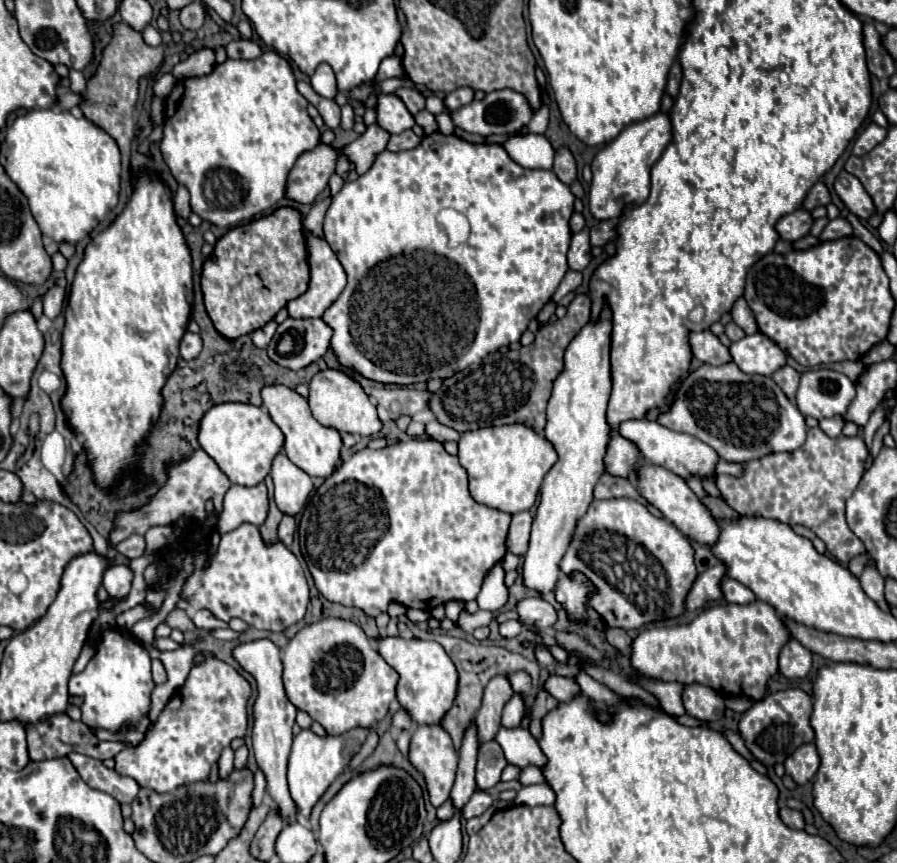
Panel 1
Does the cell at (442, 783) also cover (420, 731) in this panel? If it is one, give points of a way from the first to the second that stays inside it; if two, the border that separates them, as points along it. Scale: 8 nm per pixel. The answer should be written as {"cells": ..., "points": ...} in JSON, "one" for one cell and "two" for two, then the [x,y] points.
{"cells":"one","points":[[436,754]]}

